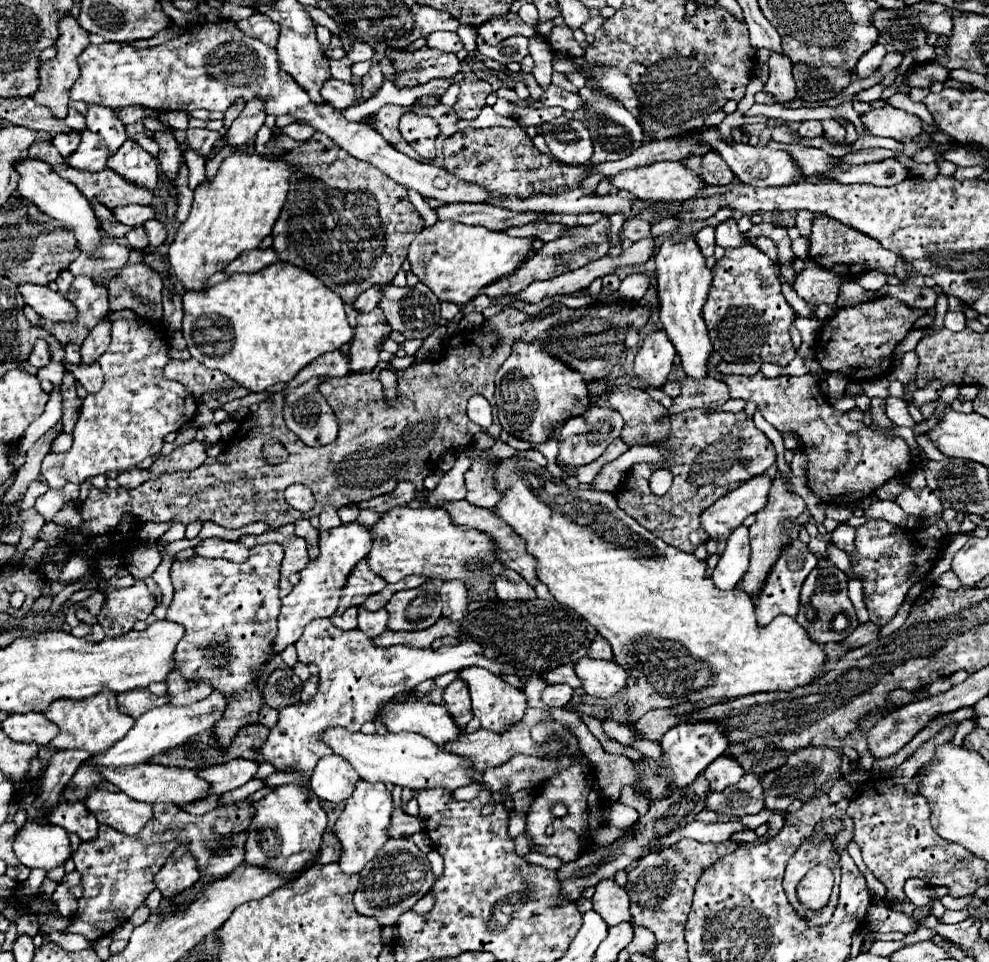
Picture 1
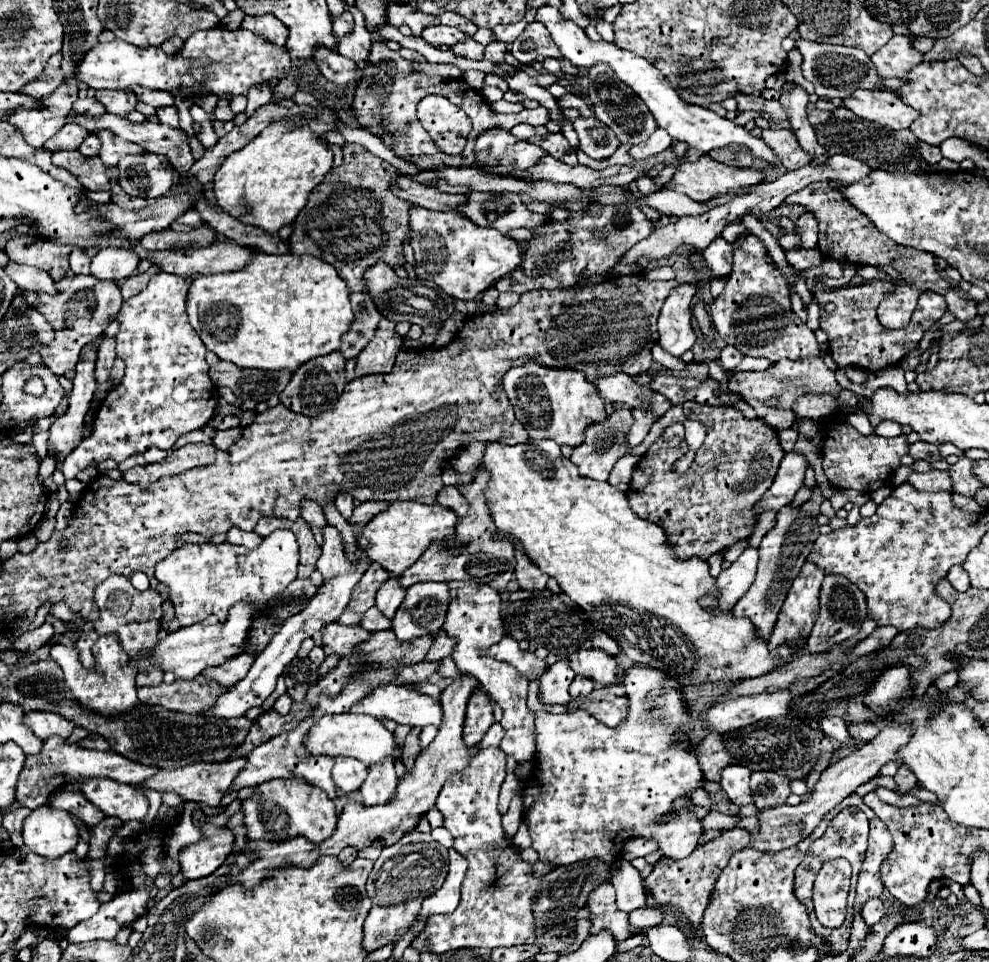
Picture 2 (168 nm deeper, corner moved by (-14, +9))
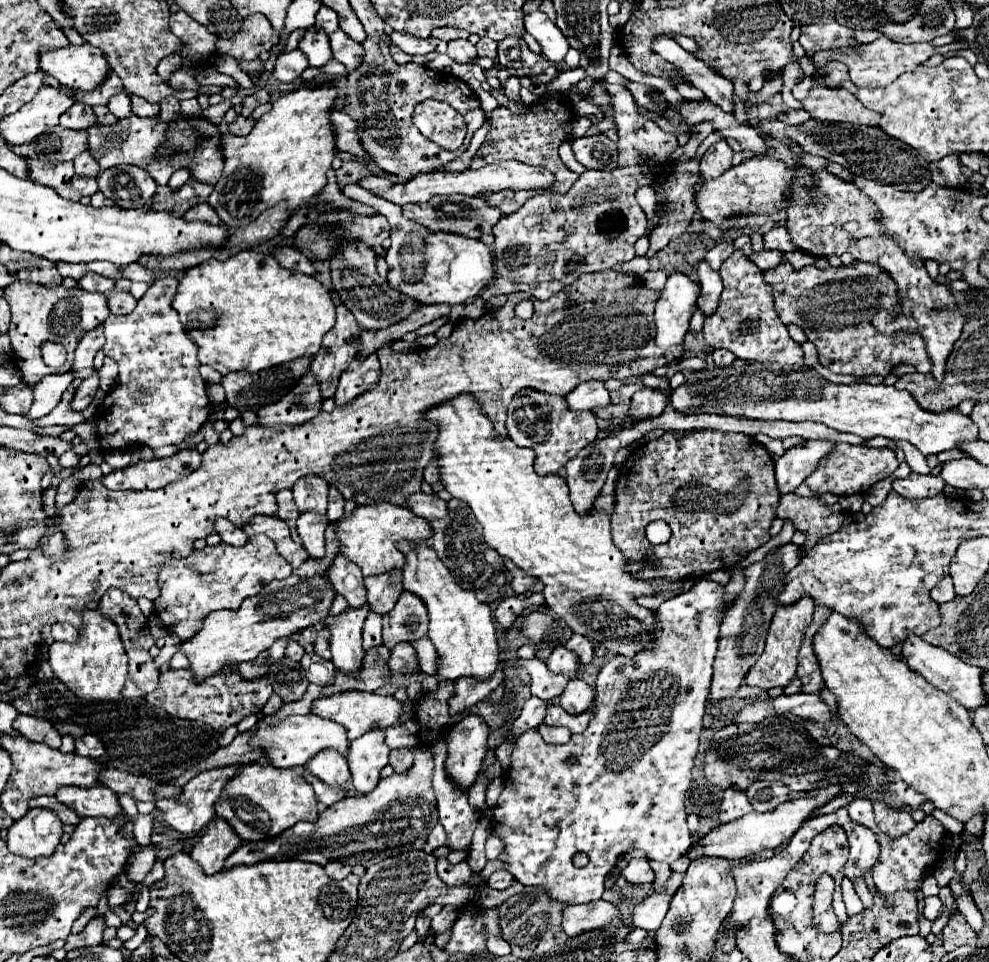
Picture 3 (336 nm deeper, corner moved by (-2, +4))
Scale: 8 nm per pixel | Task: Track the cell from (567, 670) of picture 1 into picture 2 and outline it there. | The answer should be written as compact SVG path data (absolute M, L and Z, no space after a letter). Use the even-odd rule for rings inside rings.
M558 660L550 666L550 670L540 678L540 696L548 704L568 704L570 694L568 686L574 680L574 670L568 660Z

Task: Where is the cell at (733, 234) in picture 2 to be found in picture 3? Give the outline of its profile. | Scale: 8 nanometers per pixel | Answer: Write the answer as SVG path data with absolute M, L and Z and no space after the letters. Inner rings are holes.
M718 243L716 247L712 247L712 249L706 253L706 263L708 263L714 271L718 271L720 265L732 255L732 251L734 251L732 245L728 245L728 243Z

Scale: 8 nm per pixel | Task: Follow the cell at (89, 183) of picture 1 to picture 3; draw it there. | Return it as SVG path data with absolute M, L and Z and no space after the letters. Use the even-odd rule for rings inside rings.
M26 159L26 165L30 171L30 181L52 187L64 199L80 201L82 195L94 195L98 191L96 179L94 177L78 177L74 173L72 163Z

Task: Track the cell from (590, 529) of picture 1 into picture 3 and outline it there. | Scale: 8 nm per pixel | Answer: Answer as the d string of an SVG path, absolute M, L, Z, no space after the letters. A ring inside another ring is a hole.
M458 395L446 403L438 403L424 413L424 419L434 421L438 427L434 449L442 485L454 497L466 501L472 507L472 513L484 527L484 539L494 551L498 551L502 557L512 559L528 575L534 575L546 583L546 607L562 617L574 633L580 633L586 639L604 645L616 655L630 657L636 651L648 647L648 643L652 641L652 629L656 627L654 613L640 607L636 603L636 597L656 591L674 591L680 587L680 583L666 583L662 579L648 583L624 573L626 559L612 543L608 515L592 509L590 515L580 517L570 503L566 481L558 475L536 475L534 451L518 447L510 437L502 437L490 423L490 419L482 413L482 407L478 407L478 401L472 395Z

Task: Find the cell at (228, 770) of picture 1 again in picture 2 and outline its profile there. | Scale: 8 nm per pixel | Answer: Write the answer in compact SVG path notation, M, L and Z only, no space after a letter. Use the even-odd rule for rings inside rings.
M234 758L230 762L196 762L192 766L184 766L178 770L162 770L154 778L148 778L144 782L144 786L152 788L152 790L160 790L160 792L170 790L170 792L180 794L184 800L202 802L202 804L216 808L220 804L222 796L228 792L234 778L240 774L242 766L246 766L246 758Z

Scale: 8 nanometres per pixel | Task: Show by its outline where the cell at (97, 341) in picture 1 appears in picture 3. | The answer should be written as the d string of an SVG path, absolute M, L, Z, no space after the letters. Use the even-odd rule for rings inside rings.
M94 371L88 379L84 379L84 381L78 385L70 407L72 407L74 411L78 411L78 413L84 411L84 409L92 403L94 395L96 395L96 389L98 389L98 371Z

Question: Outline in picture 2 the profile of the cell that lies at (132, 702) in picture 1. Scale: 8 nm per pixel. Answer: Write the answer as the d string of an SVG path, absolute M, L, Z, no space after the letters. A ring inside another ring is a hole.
M198 676L194 680L174 680L172 684L160 682L158 686L138 688L138 700L148 706L162 706L174 712L198 714L214 704L216 696L226 692L210 678Z

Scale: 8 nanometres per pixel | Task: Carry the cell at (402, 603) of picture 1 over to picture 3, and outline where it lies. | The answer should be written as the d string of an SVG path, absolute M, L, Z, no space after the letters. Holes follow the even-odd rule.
M402 593L396 607L384 615L384 645L392 649L402 641L416 641L426 635L428 615L422 599L410 593Z

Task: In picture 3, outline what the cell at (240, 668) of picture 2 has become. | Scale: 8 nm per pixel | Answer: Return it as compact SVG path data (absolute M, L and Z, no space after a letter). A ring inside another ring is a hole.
M264 651L258 659L250 661L250 663L240 663L238 669L240 669L240 675L244 679L258 679L258 677L264 677L268 673L268 667L270 667L270 655Z

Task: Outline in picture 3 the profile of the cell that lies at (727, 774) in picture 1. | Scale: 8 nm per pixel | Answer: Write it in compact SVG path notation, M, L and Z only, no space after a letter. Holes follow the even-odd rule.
M736 789L724 791L724 799L720 805L720 815L718 815L720 821L734 821L750 811L752 811L752 805L742 791L736 791Z

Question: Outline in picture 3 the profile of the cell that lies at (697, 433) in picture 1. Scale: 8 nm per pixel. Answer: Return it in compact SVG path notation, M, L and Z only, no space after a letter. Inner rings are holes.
M666 431L660 439L650 441L626 459L620 467L616 481L616 509L612 515L612 541L626 557L626 573L642 573L642 579L654 581L656 577L666 581L682 579L702 579L712 571L730 569L738 565L750 551L762 547L770 539L770 525L776 519L776 509L780 503L780 491L774 479L774 459L754 437L742 433L722 433L722 431L690 431L686 437L676 437L674 431ZM664 519L672 527L672 537L664 545L652 545L646 541L646 525ZM642 553L652 553L658 557L658 567L650 567Z

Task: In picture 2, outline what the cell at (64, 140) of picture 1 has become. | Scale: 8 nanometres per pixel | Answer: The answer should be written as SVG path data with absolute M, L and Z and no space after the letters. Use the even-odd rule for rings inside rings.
M90 134L90 138L86 138L86 142L82 142L82 146L78 148L78 152L82 152L84 156L96 156L100 150L100 142L96 134Z

